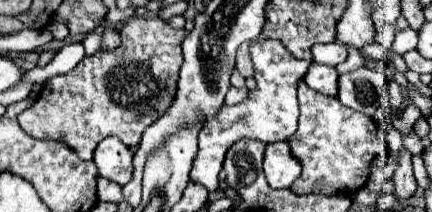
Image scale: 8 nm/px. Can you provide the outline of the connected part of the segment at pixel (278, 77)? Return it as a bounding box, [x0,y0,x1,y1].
[191,40,309,192]

